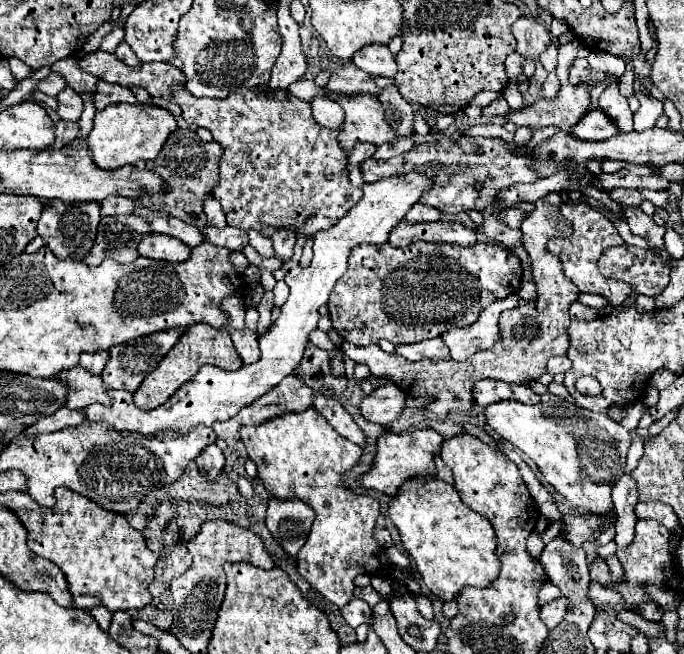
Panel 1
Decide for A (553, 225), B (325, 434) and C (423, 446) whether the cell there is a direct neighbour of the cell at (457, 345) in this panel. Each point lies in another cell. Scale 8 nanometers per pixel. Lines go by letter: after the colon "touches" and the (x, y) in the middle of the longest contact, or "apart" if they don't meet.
A: touches (495, 343)
B: apart
C: apart

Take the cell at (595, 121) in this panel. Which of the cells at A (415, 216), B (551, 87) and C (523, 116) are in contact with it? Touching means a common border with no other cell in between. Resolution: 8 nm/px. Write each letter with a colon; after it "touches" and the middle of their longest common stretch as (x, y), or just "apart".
A: apart
B: apart
C: touches (579, 119)

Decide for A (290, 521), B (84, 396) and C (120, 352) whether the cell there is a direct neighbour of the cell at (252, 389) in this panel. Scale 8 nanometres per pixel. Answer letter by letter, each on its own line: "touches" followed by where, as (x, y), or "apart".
A: apart
B: touches (101, 403)
C: touches (122, 389)

